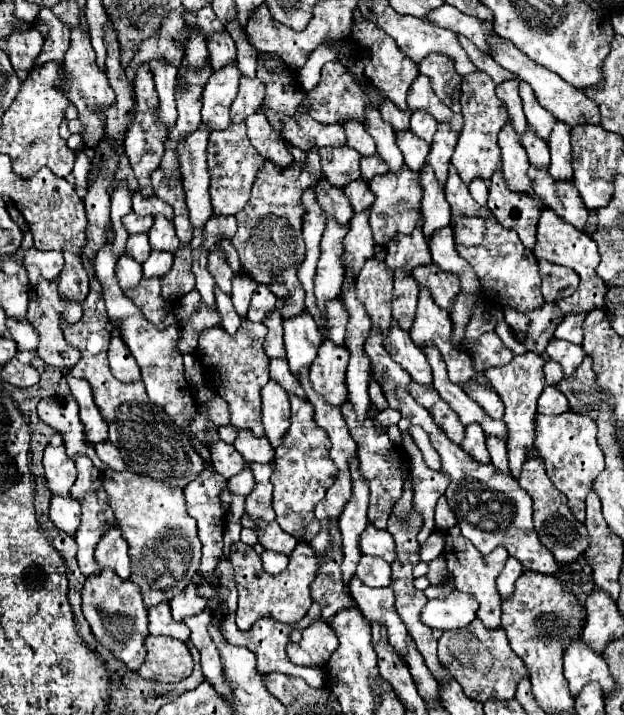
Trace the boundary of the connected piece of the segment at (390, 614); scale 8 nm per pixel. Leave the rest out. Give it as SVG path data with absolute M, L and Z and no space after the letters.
M356 574L352 578L352 590L350 590L352 598L356 600L360 612L364 614L366 620L374 622L384 622L388 628L388 642L404 656L406 652L406 640L408 640L408 632L406 626L402 624L396 608L394 608L394 592L392 588L370 588L366 584L362 584Z

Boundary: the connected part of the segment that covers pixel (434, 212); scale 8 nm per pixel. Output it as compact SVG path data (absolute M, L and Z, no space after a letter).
M422 166L420 170L420 180L422 180L422 214L424 214L424 236L426 240L432 236L434 230L450 226L450 204L446 202L444 196L444 186L436 180L434 170L430 166Z

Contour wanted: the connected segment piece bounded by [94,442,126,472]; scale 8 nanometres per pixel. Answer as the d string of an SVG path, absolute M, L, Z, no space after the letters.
M104 442L104 444L98 444L98 446L94 446L94 448L96 448L100 460L106 462L108 468L112 468L112 470L116 470L116 472L124 472L124 470L126 470L126 464L124 464L124 460L120 458L120 452L118 452L118 448L116 448L114 444Z

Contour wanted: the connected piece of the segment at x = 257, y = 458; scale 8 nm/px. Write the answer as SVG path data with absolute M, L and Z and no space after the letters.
M238 430L238 436L234 440L234 448L244 456L248 464L260 462L260 464L270 464L274 460L274 448L270 446L268 438L256 438L250 434L250 430Z

